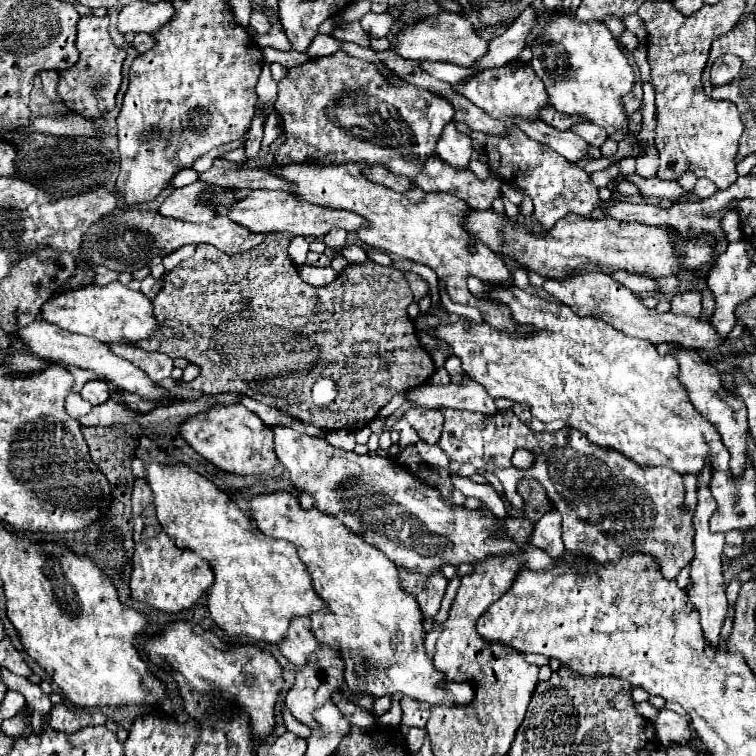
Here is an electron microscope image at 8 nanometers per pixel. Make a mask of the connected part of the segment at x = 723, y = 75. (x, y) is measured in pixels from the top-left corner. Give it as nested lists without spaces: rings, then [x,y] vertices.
[[[716,61],[712,67],[712,83],[726,85],[740,71],[740,61]]]

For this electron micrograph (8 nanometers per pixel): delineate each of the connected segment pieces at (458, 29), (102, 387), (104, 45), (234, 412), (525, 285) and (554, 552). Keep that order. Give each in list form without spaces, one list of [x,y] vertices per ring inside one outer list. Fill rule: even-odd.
[[[440,11],[436,15],[424,17],[412,25],[406,25],[400,33],[398,33],[398,43],[394,47],[396,55],[400,55],[402,59],[414,59],[414,61],[450,61],[462,67],[470,67],[474,65],[474,61],[478,61],[482,55],[486,55],[488,43],[482,41],[470,21],[466,21],[466,17],[460,17],[458,13],[450,13],[450,11]]]
[[[94,379],[94,381],[88,381],[88,383],[82,387],[80,395],[82,395],[86,401],[90,401],[92,405],[100,405],[100,403],[104,403],[104,401],[110,399],[110,387],[108,387],[104,381]]]
[[[82,15],[76,29],[76,49],[80,53],[78,63],[60,73],[58,81],[58,95],[60,99],[72,109],[74,113],[82,117],[100,117],[114,109],[114,97],[118,93],[120,81],[122,81],[122,61],[126,53],[122,49],[116,49],[112,45],[112,39],[108,37],[108,25],[110,17],[94,17],[94,15]]]
[[[220,405],[186,417],[180,423],[180,437],[188,441],[196,453],[226,473],[258,475],[270,471],[276,465],[272,429],[268,429],[256,413],[242,405]]]
[[[518,268],[514,271],[512,277],[514,277],[514,285],[528,291],[528,293],[534,293],[534,287],[528,283],[527,270],[525,268]]]
[[[548,511],[536,523],[536,529],[534,529],[534,535],[532,535],[532,545],[546,551],[552,559],[562,557],[562,553],[564,553],[564,543],[560,539],[560,521],[562,519],[558,517],[558,513]]]

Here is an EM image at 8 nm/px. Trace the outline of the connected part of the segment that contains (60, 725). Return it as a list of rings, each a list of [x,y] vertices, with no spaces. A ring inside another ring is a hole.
[[[54,705],[50,711],[50,725],[66,735],[76,733],[92,723],[92,715],[86,709],[68,709],[67,705]]]

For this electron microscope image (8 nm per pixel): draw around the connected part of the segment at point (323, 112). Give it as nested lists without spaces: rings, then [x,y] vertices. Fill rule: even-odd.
[[[336,51],[328,57],[310,59],[300,67],[288,69],[286,77],[278,83],[278,99],[274,103],[274,109],[282,117],[282,127],[286,135],[280,151],[274,153],[276,163],[290,165],[314,159],[338,165],[364,161],[368,167],[384,165],[394,175],[412,179],[418,175],[418,169],[422,169],[422,161],[434,153],[434,141],[438,141],[446,121],[454,119],[454,107],[442,95],[410,83],[394,87],[388,83],[376,63],[350,57],[344,51]]]

